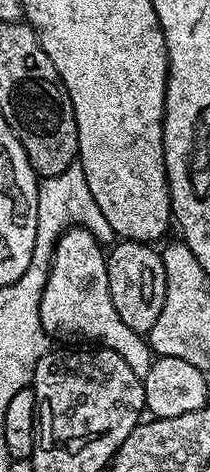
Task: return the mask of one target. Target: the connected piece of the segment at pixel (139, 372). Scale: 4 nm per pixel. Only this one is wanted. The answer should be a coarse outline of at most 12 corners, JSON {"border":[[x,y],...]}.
{"border":[[91,231],[60,236],[40,302],[53,340],[89,339],[144,380],[154,354],[110,301]]}

